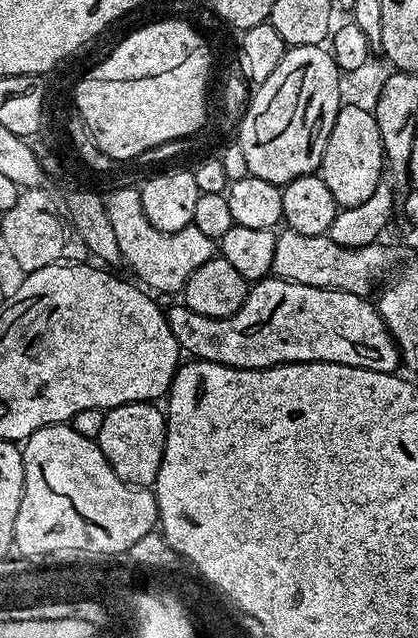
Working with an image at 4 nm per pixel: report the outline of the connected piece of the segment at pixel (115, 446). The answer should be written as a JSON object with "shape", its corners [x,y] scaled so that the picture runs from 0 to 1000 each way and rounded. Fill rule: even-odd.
{"shape":[[[340,629],[249,646],[249,663],[230,690],[268,738],[278,738],[278,745],[304,760],[359,763],[378,748],[397,699],[397,649],[376,638],[376,633]]]}

